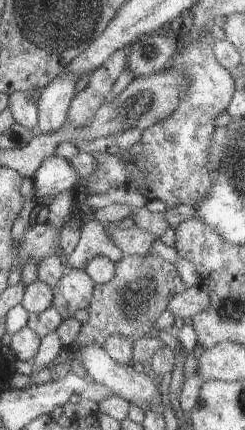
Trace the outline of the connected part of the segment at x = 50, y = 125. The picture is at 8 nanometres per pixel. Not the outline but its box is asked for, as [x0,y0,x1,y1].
[38,74,78,134]

